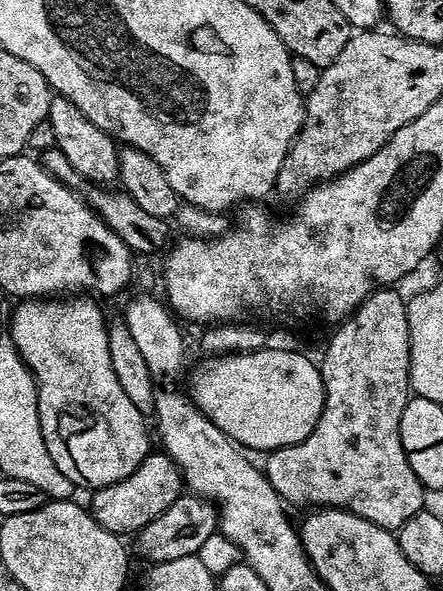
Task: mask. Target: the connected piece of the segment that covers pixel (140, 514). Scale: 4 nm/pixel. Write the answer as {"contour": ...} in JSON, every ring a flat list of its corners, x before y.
{"contour":[[151,452,141,462,141,466,131,472,131,476,92,491,91,513,94,520,103,524,103,528,107,528,111,533,133,536,147,524,151,524,155,516,167,512,167,508,171,508,171,504,175,504,175,500,182,497,182,494,181,469,177,467,175,460,164,452]]}

